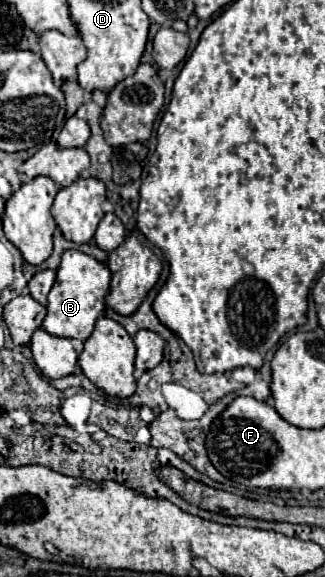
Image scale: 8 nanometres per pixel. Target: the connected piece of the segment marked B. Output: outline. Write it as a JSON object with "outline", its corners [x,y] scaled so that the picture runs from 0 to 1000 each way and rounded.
{"outline":[[[203,435],[191,442],[191,456],[172,473],[172,487],[148,508],[148,546],[129,560],[129,570],[142,570],[154,581],[172,584],[209,584],[265,591],[295,563],[295,553],[320,539],[320,515],[332,508],[338,494],[338,466],[295,452],[289,445],[252,438],[252,435]]]}

